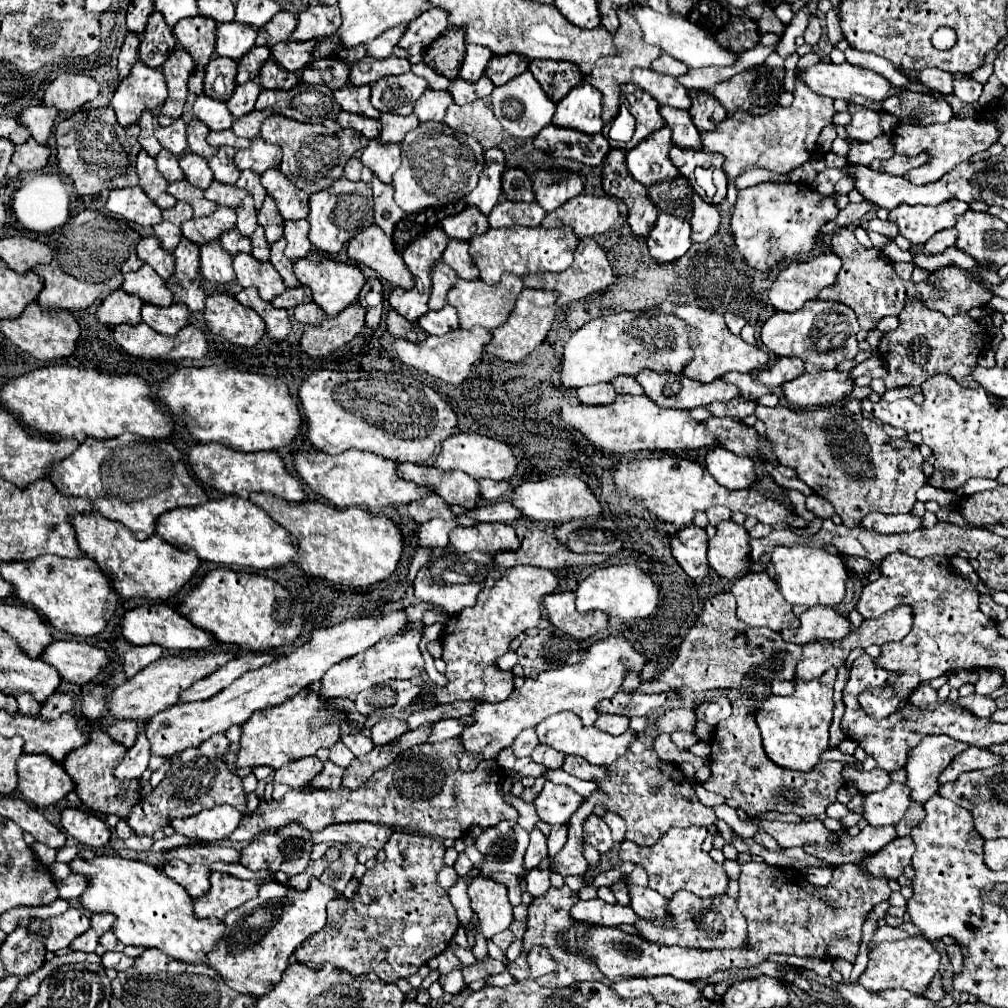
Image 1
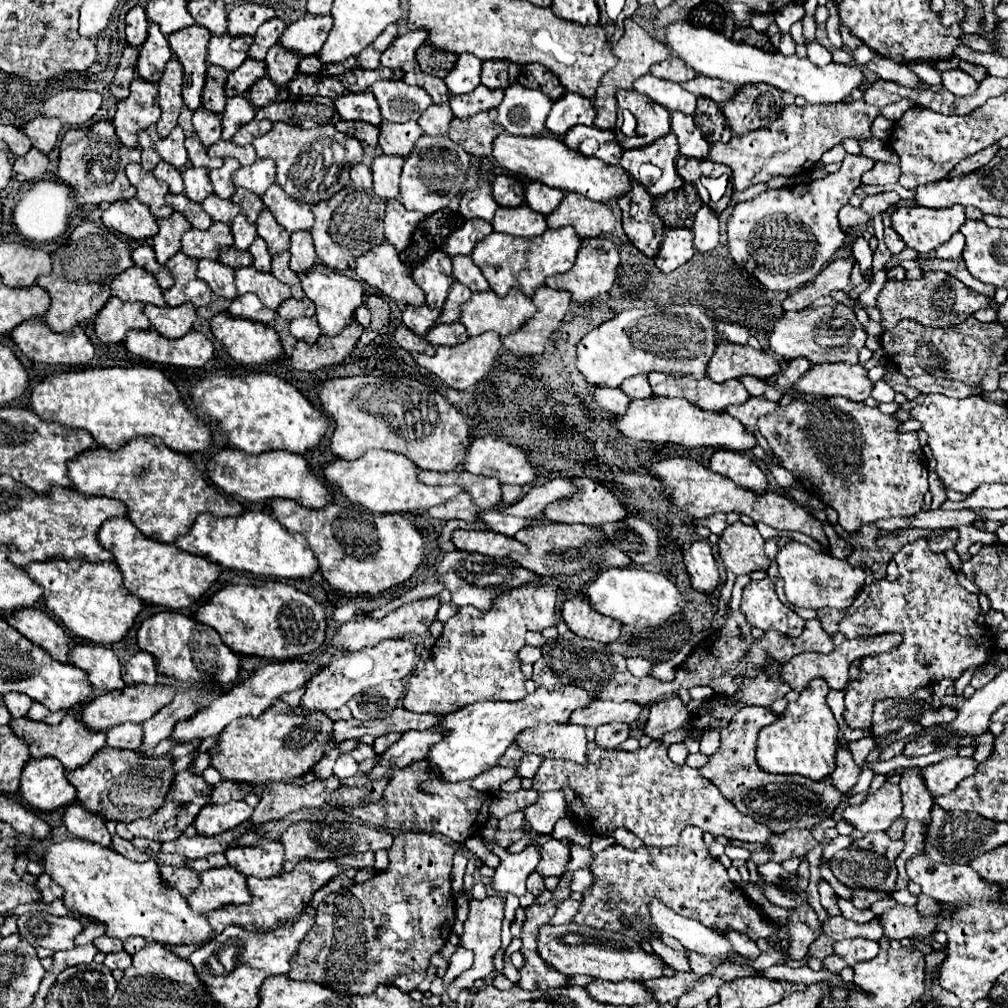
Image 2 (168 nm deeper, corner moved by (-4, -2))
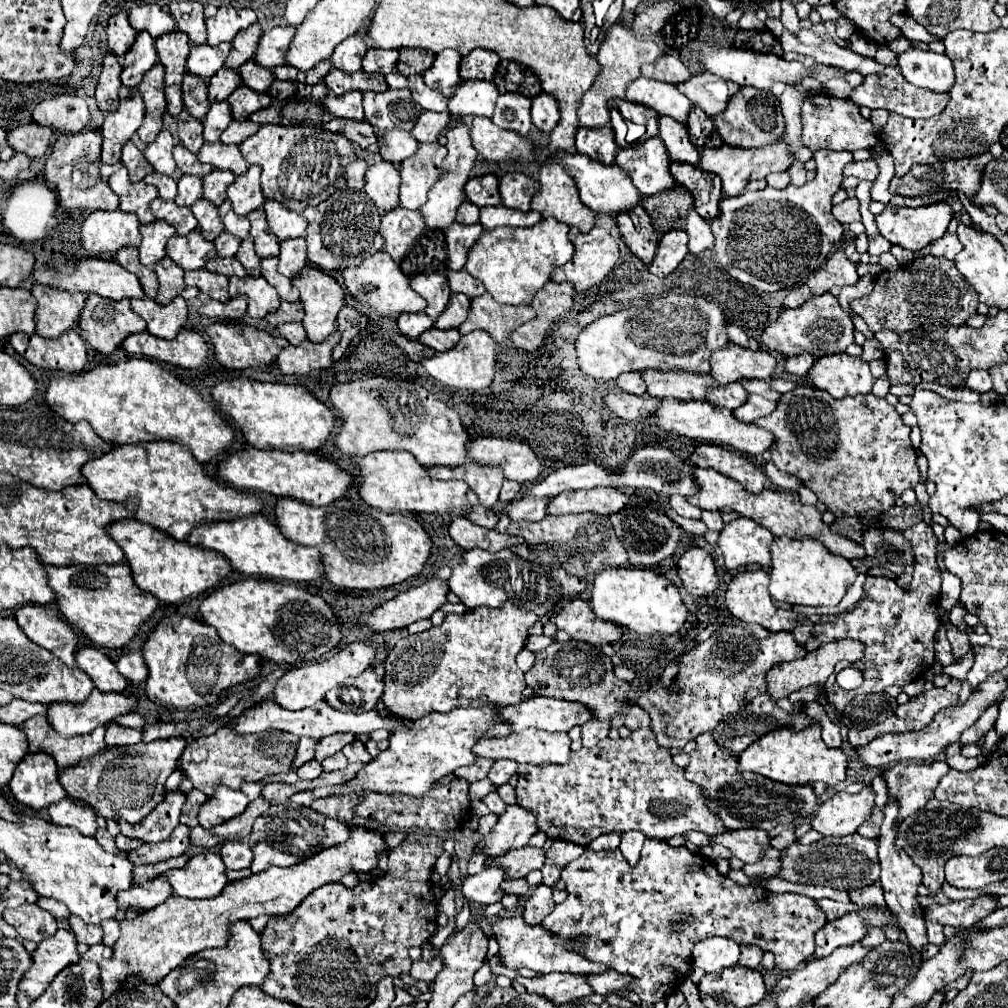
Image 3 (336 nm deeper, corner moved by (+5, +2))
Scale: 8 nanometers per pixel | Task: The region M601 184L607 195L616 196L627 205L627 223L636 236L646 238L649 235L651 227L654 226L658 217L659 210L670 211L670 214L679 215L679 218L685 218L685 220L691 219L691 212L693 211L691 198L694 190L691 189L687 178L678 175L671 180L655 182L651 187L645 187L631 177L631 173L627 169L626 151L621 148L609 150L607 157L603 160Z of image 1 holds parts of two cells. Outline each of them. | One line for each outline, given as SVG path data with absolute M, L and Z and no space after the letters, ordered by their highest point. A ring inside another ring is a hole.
M613 148L602 162L602 189L622 200L628 209L627 223L636 236L646 238L659 214L648 196L648 187L635 181L627 169L626 151Z
M683 175L655 182L648 187L649 199L659 210L670 211L670 214L679 215L685 220L691 219L693 192Z

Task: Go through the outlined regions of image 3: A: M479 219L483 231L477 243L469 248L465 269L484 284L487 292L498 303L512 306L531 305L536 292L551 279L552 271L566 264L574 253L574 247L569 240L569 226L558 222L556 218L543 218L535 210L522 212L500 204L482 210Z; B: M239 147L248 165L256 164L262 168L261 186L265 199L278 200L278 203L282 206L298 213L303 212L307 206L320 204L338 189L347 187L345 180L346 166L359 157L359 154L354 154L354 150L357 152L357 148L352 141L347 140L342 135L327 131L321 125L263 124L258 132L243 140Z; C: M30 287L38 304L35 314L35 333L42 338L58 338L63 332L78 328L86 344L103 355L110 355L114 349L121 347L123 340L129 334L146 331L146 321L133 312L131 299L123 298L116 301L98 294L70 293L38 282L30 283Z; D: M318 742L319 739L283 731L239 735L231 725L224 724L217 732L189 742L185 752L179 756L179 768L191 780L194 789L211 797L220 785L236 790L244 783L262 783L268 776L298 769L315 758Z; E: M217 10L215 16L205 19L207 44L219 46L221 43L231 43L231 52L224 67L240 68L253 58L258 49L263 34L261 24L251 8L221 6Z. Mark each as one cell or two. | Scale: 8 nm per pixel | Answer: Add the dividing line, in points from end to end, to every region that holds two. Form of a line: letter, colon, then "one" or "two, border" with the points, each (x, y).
A: two, border (543, 219), (528, 226), (502, 225), (483, 229)
B: one
C: two, border (89, 295), (79, 314), (76, 323), (77, 327)
D: two, border (299, 737), (292, 762), (294, 769)
E: two, border (256, 22), (242, 29), (231, 42)

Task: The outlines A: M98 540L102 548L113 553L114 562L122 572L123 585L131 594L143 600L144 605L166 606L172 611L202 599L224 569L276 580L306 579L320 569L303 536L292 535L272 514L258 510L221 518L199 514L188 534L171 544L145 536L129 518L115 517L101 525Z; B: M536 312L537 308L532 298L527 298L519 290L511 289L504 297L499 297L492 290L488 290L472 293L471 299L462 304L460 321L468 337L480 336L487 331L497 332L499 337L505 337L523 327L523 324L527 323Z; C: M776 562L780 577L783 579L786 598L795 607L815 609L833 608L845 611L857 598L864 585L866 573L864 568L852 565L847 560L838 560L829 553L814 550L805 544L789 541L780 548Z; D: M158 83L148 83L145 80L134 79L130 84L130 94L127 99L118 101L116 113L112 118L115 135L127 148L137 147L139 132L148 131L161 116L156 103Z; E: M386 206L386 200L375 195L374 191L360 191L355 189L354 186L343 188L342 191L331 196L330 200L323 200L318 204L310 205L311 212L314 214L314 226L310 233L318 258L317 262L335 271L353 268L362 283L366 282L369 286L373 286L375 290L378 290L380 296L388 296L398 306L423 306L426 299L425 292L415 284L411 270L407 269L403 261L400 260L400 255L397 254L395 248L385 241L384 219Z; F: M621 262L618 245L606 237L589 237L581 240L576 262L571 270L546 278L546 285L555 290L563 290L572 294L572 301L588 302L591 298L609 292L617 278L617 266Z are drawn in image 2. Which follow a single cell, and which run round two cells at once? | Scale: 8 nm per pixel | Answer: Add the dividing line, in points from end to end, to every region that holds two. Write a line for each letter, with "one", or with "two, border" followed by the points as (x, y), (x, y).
A: two, border (173, 543), (190, 553), (202, 555), (215, 561), (223, 569)
B: one
C: one
D: one
E: two, border (384, 241), (360, 255), (353, 262), (353, 267)
F: one

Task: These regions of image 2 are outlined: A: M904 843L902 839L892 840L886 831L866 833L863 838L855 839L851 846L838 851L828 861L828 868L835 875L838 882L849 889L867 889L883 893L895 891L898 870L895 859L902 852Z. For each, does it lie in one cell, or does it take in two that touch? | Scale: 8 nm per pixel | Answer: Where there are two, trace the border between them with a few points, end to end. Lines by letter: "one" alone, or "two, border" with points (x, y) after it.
A: one

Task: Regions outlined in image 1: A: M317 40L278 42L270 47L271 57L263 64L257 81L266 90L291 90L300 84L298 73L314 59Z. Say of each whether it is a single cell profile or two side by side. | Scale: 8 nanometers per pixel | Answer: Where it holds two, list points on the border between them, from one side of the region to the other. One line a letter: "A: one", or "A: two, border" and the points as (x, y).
A: two, border (270, 59), (283, 68), (297, 73)

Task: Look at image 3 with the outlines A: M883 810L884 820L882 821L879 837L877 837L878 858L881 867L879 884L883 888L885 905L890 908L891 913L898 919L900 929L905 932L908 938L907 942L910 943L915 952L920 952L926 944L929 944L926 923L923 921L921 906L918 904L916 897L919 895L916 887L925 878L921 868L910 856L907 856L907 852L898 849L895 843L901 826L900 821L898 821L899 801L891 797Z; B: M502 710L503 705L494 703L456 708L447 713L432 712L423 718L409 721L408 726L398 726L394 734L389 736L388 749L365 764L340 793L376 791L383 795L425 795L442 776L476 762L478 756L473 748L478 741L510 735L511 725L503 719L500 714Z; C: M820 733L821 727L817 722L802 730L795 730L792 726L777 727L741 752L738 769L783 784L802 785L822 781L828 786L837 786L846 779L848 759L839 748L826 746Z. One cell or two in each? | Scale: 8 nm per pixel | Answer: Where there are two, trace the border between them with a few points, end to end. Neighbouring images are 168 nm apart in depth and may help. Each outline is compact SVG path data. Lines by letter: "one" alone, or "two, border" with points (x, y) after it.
A: one
B: one
C: one

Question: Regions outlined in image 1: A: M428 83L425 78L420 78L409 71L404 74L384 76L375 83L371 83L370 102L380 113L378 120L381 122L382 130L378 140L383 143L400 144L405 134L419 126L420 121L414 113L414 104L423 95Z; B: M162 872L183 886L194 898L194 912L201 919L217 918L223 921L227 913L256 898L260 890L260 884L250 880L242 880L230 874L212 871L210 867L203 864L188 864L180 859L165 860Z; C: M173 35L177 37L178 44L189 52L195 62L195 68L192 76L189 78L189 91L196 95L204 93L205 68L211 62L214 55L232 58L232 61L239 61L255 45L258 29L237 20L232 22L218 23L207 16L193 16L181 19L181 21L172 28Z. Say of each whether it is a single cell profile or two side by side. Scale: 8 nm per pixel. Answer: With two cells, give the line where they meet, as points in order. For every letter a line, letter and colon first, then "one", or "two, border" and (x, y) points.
A: two, border (380, 113), (392, 112), (403, 115), (413, 113)
B: two, border (212, 871), (209, 877), (210, 888), (203, 895), (194, 898)
C: two, border (217, 24), (214, 41), (215, 53)

